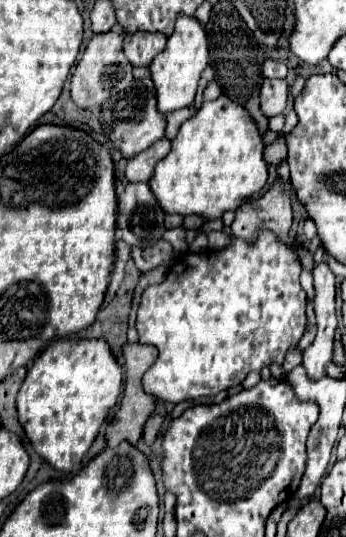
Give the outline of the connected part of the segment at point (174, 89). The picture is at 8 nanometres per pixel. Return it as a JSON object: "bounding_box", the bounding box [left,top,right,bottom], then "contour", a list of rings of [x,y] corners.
{"bounding_box":[150,16,208,114],"contour":[[[178,16],[176,28],[168,38],[166,48],[158,56],[154,56],[150,64],[152,80],[158,94],[158,110],[162,114],[174,112],[178,108],[186,108],[194,102],[200,74],[206,68],[206,64],[208,64],[208,38],[206,38],[204,26],[196,18]]]}

